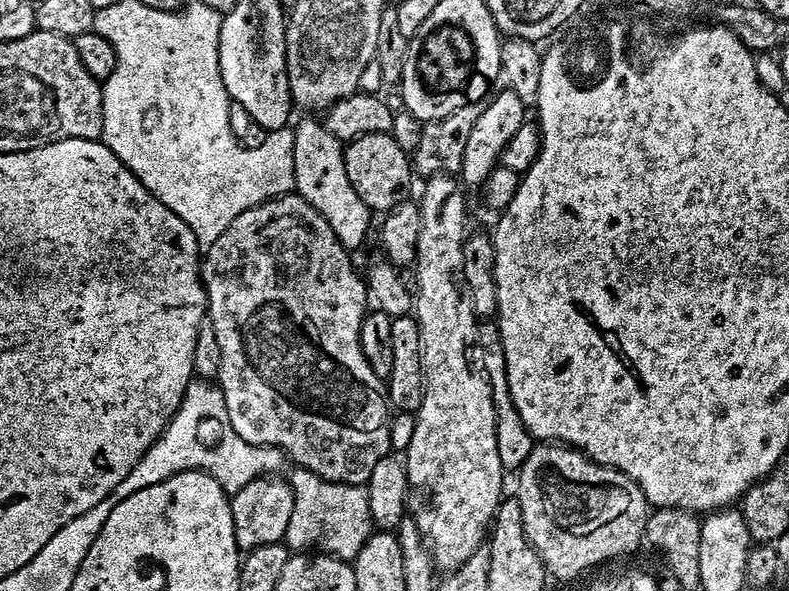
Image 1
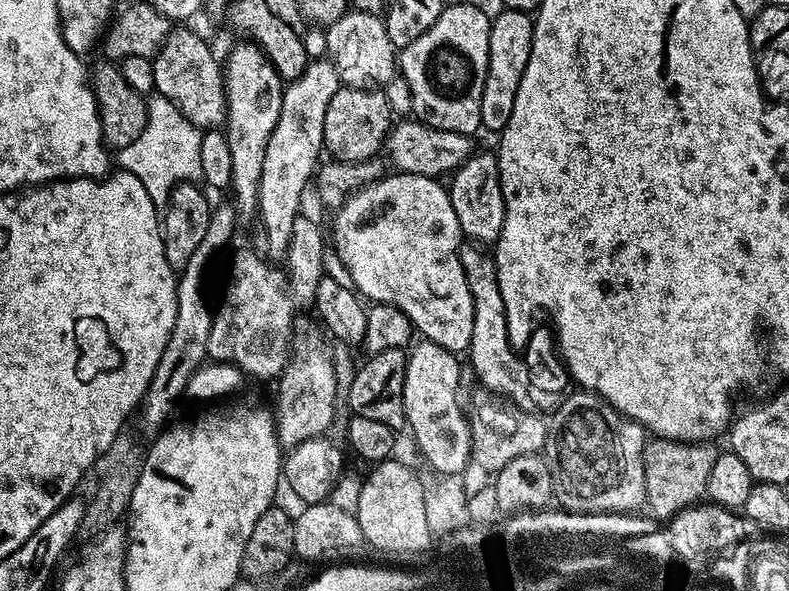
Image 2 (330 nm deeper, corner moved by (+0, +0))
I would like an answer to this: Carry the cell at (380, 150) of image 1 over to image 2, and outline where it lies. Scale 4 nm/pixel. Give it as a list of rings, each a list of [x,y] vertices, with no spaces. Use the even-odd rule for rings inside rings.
[[[342,86],[334,98],[330,98],[330,107],[326,110],[324,127],[324,146],[327,155],[342,162],[362,162],[371,160],[376,152],[385,147],[388,133],[393,127],[394,117],[386,102],[383,91],[375,88],[350,88]]]

